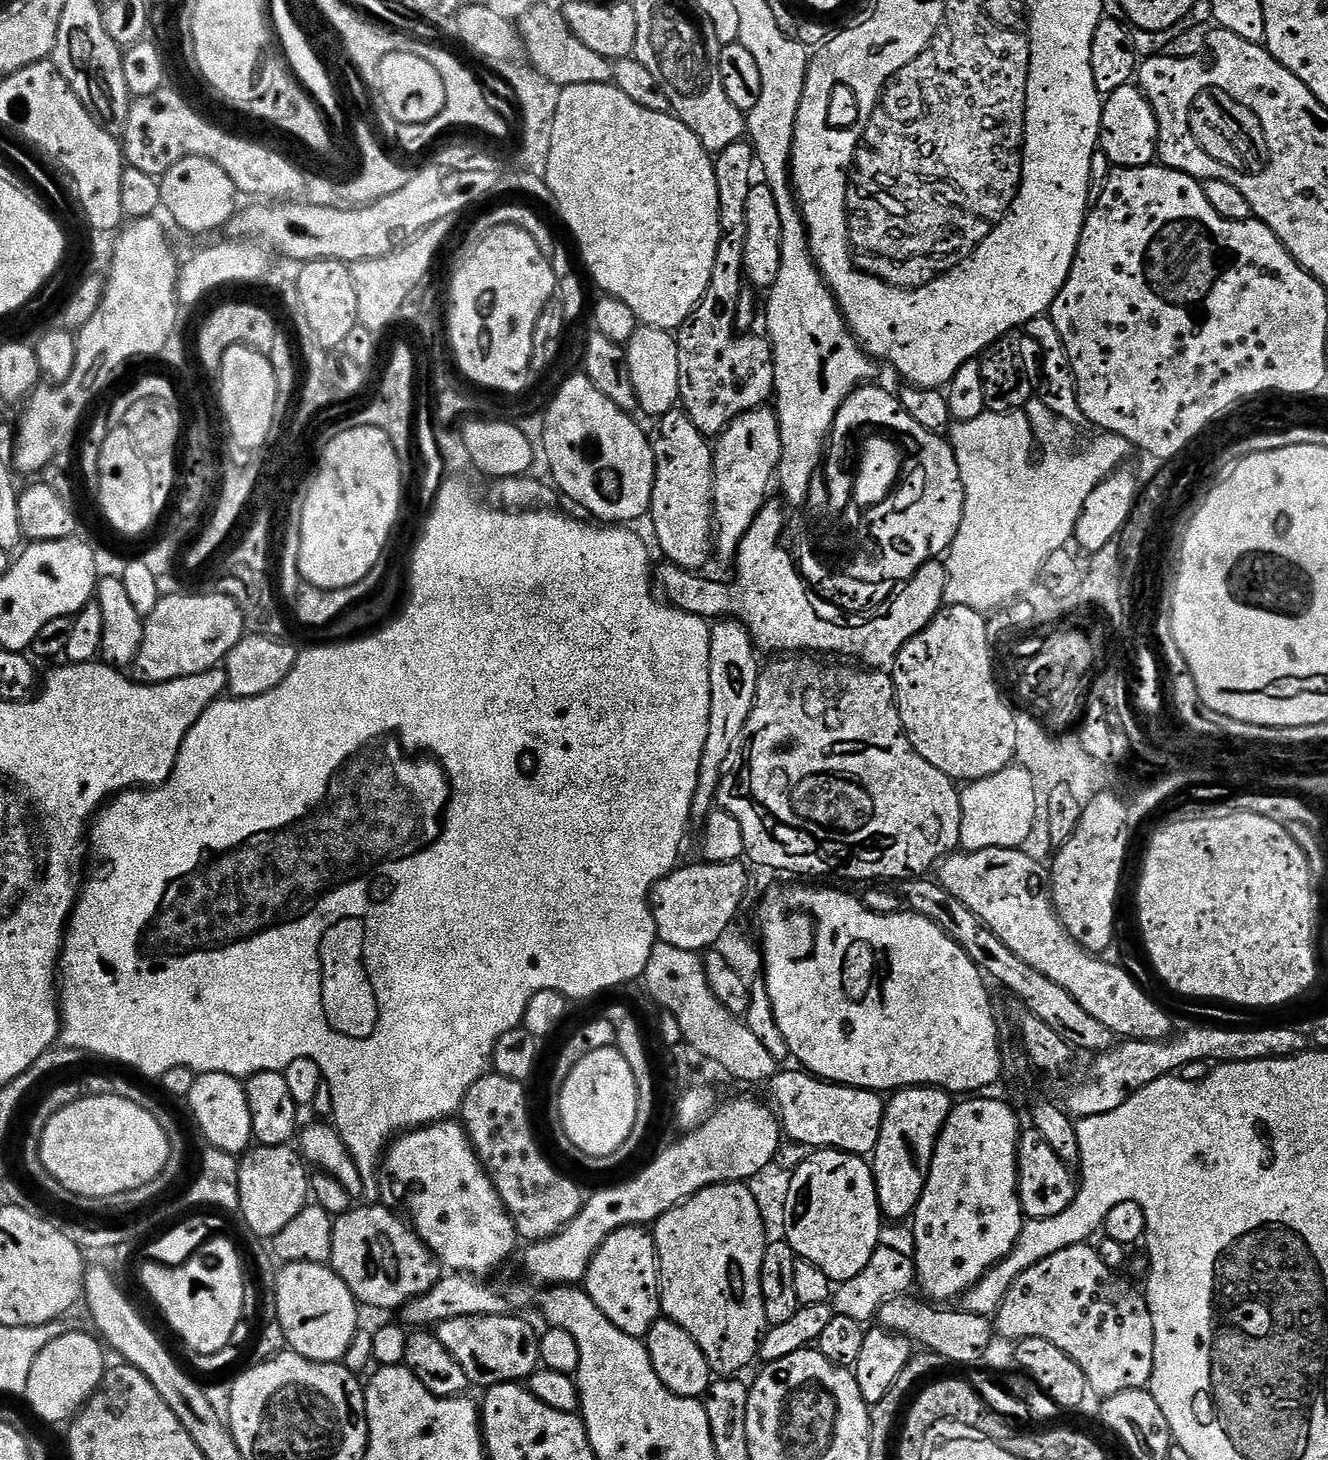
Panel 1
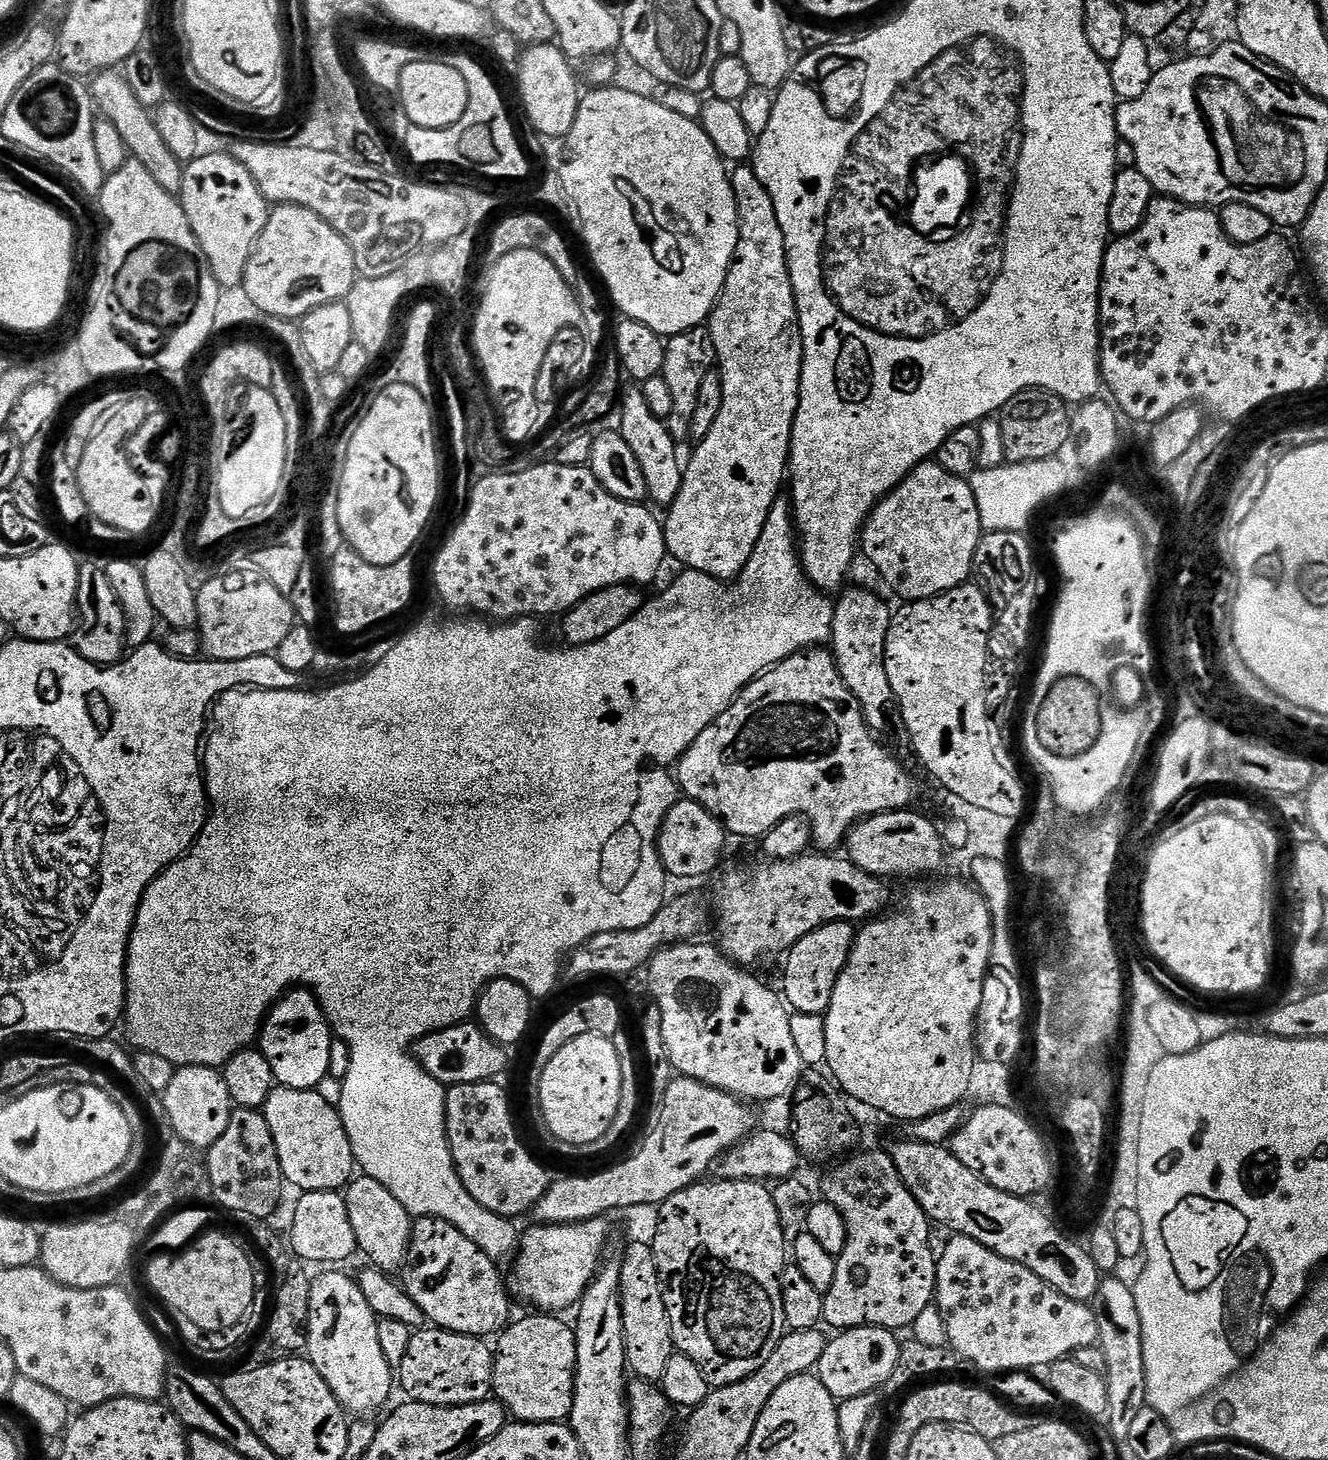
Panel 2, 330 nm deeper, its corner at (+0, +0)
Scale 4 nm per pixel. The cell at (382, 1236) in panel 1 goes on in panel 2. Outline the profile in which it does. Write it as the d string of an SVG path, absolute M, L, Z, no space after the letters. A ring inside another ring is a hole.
M421 1216L413 1223L402 1283L410 1298L435 1327L458 1334L492 1338L509 1323L510 1292L492 1260L450 1222Z

